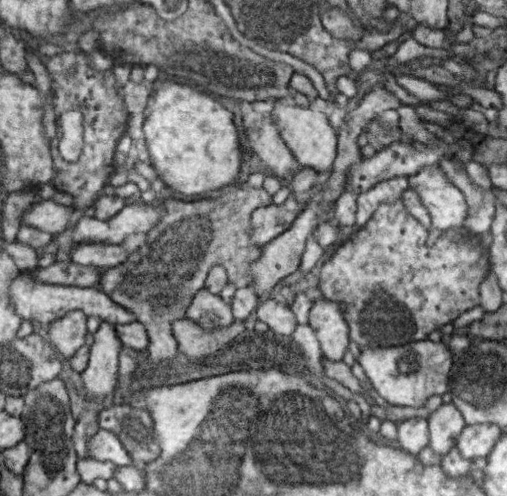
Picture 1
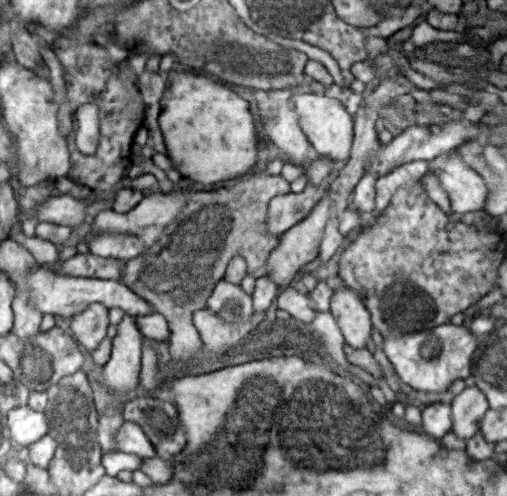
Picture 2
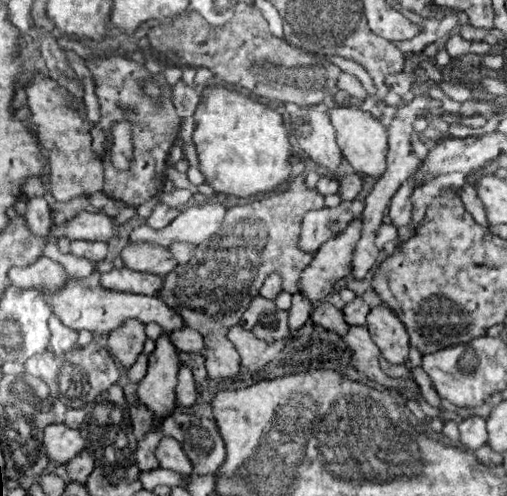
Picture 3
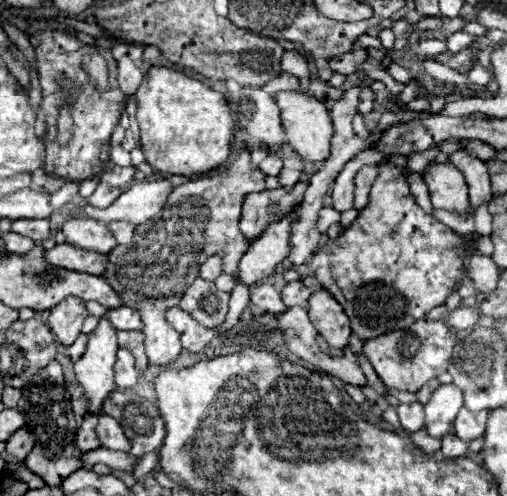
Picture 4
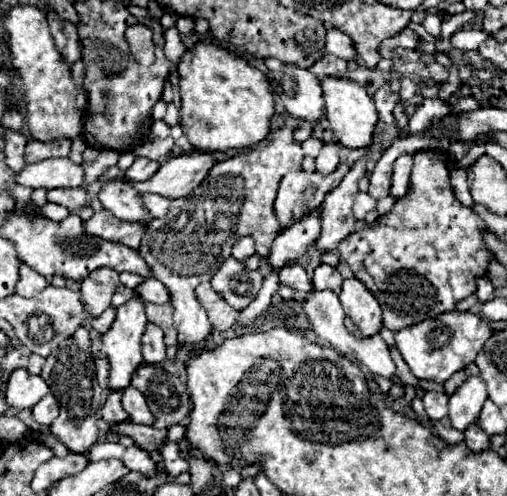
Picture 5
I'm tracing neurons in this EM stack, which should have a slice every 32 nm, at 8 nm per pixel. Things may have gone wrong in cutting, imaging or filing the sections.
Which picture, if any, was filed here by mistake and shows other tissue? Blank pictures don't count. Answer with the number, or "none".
none

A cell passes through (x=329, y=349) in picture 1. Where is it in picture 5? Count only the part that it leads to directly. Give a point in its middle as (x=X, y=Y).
(x=358, y=303)

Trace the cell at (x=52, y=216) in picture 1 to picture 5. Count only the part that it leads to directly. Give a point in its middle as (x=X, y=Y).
(x=59, y=172)

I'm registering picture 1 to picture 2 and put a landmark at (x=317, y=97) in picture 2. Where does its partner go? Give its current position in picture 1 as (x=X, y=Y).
(x=301, y=110)

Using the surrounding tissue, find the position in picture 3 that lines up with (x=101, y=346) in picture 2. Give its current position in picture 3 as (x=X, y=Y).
(x=137, y=361)

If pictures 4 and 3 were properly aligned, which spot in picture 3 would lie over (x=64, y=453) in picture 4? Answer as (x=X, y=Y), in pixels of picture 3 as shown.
(x=126, y=476)

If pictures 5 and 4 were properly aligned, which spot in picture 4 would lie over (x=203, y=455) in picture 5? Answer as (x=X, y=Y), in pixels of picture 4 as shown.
(x=181, y=479)

